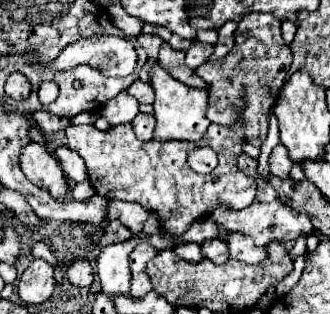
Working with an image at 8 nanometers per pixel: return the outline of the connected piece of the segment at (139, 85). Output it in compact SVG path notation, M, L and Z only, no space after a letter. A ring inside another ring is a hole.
M141 80L133 82L133 84L127 88L127 92L129 92L131 96L135 96L141 104L151 104L151 102L153 102L153 98L155 98L153 88L151 88L149 84L143 84Z

